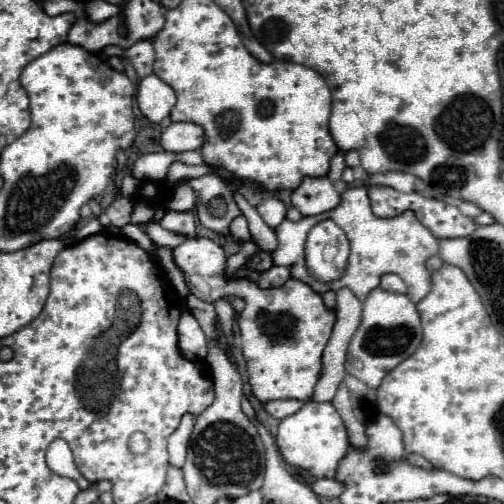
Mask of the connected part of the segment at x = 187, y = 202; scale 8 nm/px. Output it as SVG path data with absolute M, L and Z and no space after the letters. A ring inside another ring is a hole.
M185 179L177 181L177 185L171 191L167 207L175 209L175 211L185 211L185 209L193 209L193 205L195 205L195 193L193 193L193 189L187 185Z

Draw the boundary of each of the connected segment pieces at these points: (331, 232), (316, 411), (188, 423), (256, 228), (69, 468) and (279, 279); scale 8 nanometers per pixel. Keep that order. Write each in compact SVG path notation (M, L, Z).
M333 221L317 223L305 243L307 269L321 281L339 279L349 257L349 241Z
M307 401L295 415L289 415L279 423L277 447L291 467L303 469L315 479L321 479L337 475L337 465L349 451L349 437L341 415L331 403Z
M185 413L181 417L179 427L169 437L169 463L175 465L175 467L183 467L183 463L185 463L187 441L189 441L189 435L193 431L193 425L195 425L195 415L193 413Z
M237 193L235 199L237 199L239 209L243 211L243 215L245 215L247 221L249 221L249 229L251 229L253 241L259 243L259 247L261 247L263 251L273 253L273 251L277 249L277 237L275 237L275 231L273 231L271 227L265 225L265 221L263 221L261 215L257 213L257 209L251 207L251 205L245 201L245 197L243 197L241 193Z
M55 439L49 449L47 449L47 467L61 475L61 477L69 477L73 479L81 489L85 489L85 477L79 473L79 469L75 467L73 455L69 445L63 439Z
M273 265L269 271L259 273L259 285L261 287L277 287L281 283L285 283L285 279L291 277L291 269L289 267L279 267Z

